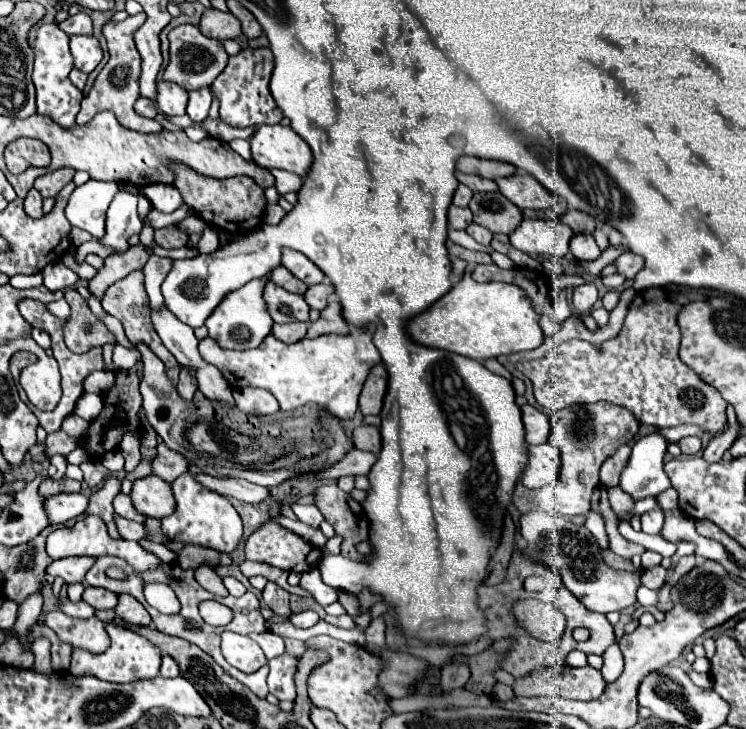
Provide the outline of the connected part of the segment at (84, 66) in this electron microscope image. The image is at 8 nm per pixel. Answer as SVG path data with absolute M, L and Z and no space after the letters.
M71 37L71 53L75 57L75 67L81 69L83 73L91 73L99 61L103 59L101 53L101 45L97 41L97 37Z

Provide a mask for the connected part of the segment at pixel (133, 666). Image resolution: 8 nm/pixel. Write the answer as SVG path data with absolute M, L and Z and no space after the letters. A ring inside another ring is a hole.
M109 623L107 625L107 633L111 637L111 647L105 653L89 653L85 649L73 649L73 659L71 659L71 675L81 677L81 675L93 675L101 681L109 681L109 683L133 683L133 681L141 681L141 679L153 679L159 675L159 667L161 667L161 651L157 651L157 647L153 647L153 643L145 641L141 635L133 633L131 629L123 627L123 625L115 625Z

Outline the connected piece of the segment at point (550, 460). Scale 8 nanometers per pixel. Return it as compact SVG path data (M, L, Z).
M551 443L527 445L527 465L521 475L521 483L527 489L541 489L553 483L561 471L561 457Z

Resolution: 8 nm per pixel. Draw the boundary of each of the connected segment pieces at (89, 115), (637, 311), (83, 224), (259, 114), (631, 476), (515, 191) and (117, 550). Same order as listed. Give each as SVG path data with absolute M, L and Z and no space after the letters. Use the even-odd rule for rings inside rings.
M139 13L139 15L127 17L121 23L109 21L103 27L103 35L107 39L111 59L103 67L103 71L97 75L91 91L81 101L81 109L77 113L79 125L85 125L87 121L91 121L99 111L111 111L111 113L121 113L121 125L129 127L133 131L139 131L139 133L163 131L163 127L155 119L143 119L133 111L133 103L139 99L139 77L141 74L141 56L135 47L133 33L143 25L143 21L145 21L145 13Z
M663 289L637 291L621 331L617 337L605 341L601 349L595 349L587 341L571 339L541 359L517 363L517 371L531 379L533 395L547 411L559 411L575 403L609 401L633 411L641 423L659 429L695 423L713 435L725 431L727 401L679 359L681 331L677 315L681 305L663 295L649 295L649 291Z
M91 179L77 187L65 209L69 223L89 231L95 239L101 239L101 235L105 235L105 213L117 191L119 187L113 181Z
M243 49L237 55L229 57L227 67L223 73L213 81L211 91L219 97L219 119L233 127L247 127L247 125L273 125L283 119L281 109L271 97L269 79L273 71L273 53L271 49Z
M661 433L641 437L633 445L631 459L621 473L619 487L633 497L633 501L645 497L657 497L671 487L669 477L663 471L663 457L669 441Z
M523 171L497 179L497 185L499 191L521 209L549 209L557 201L547 187Z
M87 515L85 519L79 519L73 527L59 527L47 537L47 553L51 559L63 559L63 557L73 557L73 555L89 555L89 557L99 557L99 555L115 555L127 559L137 571L145 571L151 567L157 567L161 561L147 553L139 543L135 541L125 541L125 539L111 539L107 533L107 527L101 517L97 515Z

